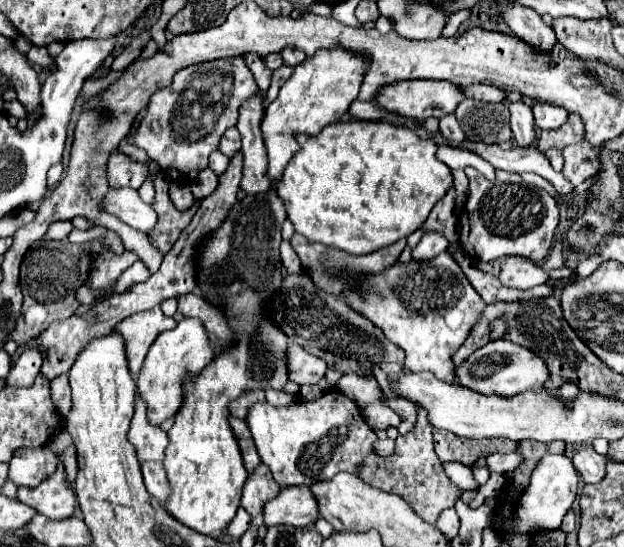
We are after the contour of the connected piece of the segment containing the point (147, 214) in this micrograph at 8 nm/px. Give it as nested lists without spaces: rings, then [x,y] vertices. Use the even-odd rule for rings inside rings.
[[[109,188],[103,204],[101,204],[109,214],[117,216],[121,222],[129,224],[135,230],[141,230],[145,234],[149,234],[155,228],[157,222],[157,214],[151,206],[147,206],[139,194],[131,188]]]

